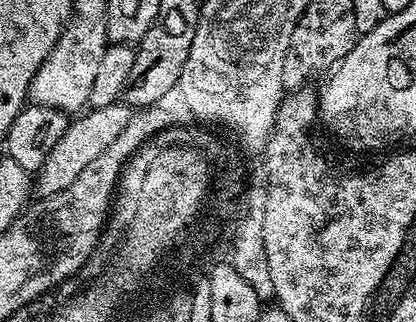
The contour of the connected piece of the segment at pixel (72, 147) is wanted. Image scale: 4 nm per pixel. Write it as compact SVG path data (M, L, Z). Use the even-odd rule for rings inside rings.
M117 102L77 115L69 123L66 134L62 134L62 138L58 138L58 146L54 146L50 158L46 158L40 171L35 173L35 195L43 198L66 190L66 186L70 186L70 182L74 182L74 178L78 178L78 174L82 174L82 170L86 170L86 166L90 166L90 162L94 162L94 158L98 158L98 154L102 154L102 150L106 150L106 146L113 144L114 138L118 138L118 133L124 129L126 122L130 122L132 113L133 109L129 108L127 104Z

